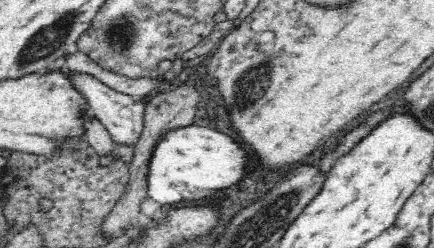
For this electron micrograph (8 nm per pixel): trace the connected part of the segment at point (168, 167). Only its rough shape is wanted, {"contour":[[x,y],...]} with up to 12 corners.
{"contour":[[191,124],[154,148],[147,197],[191,205],[249,173],[235,137]]}

